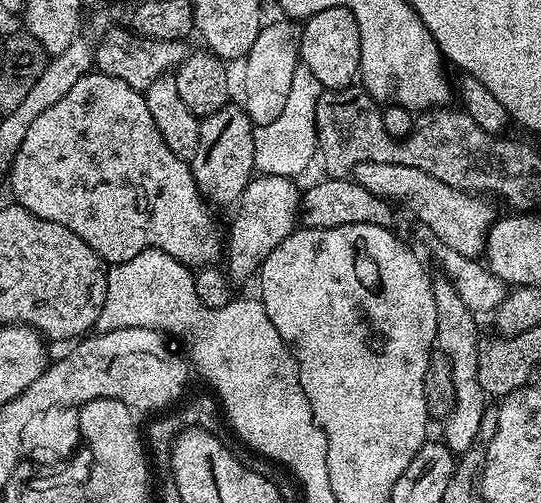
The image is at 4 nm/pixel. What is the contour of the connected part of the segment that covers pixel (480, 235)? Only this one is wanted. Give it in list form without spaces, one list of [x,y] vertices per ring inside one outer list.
[[[360,161],[360,165],[354,167],[352,178],[355,183],[364,185],[364,189],[368,189],[368,193],[376,193],[391,204],[399,203],[404,210],[411,211],[419,219],[417,222],[421,226],[427,227],[435,239],[456,249],[456,253],[469,259],[478,259],[485,252],[486,235],[496,218],[494,207],[490,204],[493,202],[487,196],[452,189],[452,185],[444,185],[444,181],[424,173],[424,169],[412,169],[412,165],[392,165],[388,161]]]

